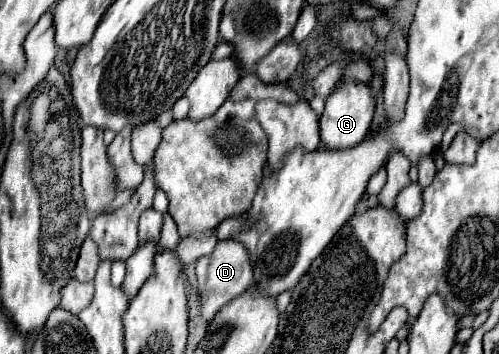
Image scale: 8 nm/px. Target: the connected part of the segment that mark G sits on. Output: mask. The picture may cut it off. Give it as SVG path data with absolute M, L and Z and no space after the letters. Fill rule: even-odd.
M342 83L326 99L326 109L320 117L320 139L326 149L350 149L366 139L374 115L374 97L366 83Z

